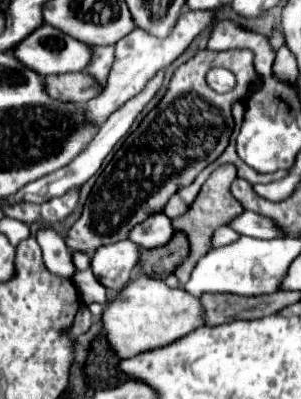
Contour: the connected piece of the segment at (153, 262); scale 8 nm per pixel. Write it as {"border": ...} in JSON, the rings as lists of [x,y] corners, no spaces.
{"border":[[[179,231],[173,235],[173,241],[169,241],[169,245],[143,251],[141,267],[147,275],[165,279],[187,257],[189,257],[189,239],[185,237],[185,233]]]}

